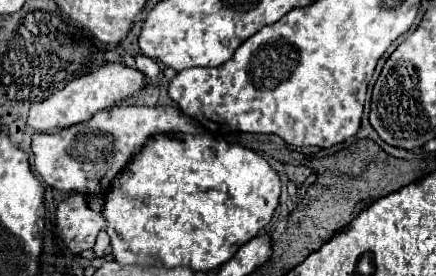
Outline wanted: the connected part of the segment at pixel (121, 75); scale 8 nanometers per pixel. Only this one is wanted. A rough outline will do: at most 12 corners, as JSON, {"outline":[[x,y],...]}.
{"outline":[[118,63],[32,105],[36,131],[70,127],[138,93],[144,75]]}

